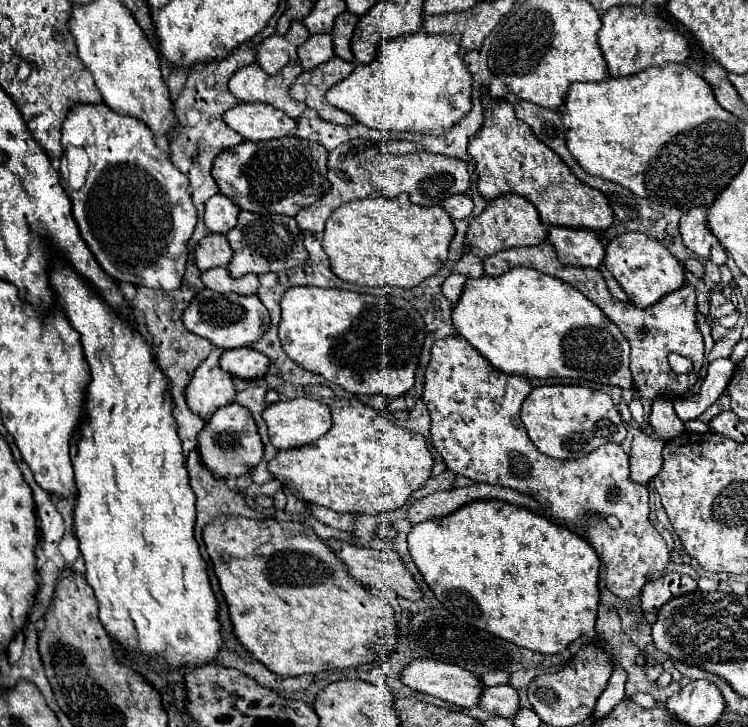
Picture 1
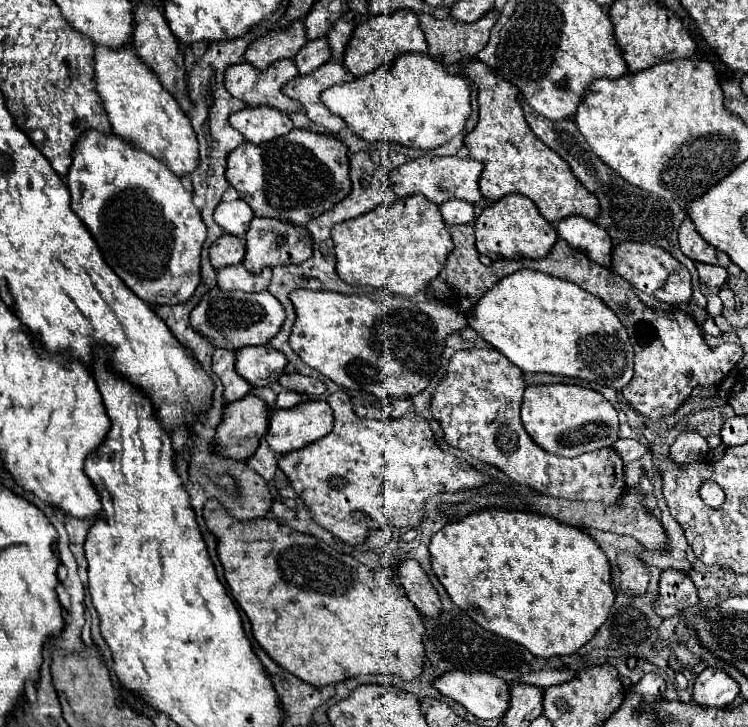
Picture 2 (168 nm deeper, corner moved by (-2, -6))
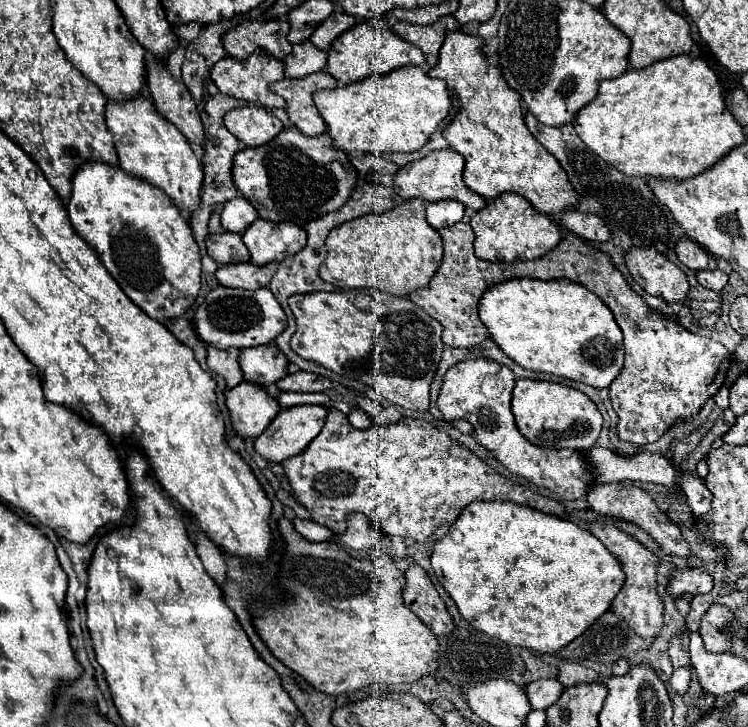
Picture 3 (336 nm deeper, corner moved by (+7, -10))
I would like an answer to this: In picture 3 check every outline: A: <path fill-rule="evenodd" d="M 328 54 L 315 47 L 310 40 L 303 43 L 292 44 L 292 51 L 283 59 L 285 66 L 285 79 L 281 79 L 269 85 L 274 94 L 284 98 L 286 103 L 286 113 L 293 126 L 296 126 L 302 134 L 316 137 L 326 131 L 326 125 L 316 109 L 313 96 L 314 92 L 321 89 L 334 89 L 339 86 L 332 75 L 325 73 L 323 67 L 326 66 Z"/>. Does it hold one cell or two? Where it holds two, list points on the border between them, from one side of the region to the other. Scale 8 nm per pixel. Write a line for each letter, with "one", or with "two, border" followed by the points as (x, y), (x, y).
A: two, border (322, 70), (298, 78), (285, 77)

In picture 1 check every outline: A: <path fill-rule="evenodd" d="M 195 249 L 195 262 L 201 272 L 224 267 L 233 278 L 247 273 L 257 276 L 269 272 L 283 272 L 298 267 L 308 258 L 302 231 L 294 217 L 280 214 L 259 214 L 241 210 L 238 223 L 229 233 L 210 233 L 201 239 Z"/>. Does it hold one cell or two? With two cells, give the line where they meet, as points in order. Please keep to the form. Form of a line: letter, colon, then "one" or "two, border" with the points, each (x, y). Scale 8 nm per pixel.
A: two, border (226, 234), (226, 239), (232, 250), (232, 256), (226, 268)

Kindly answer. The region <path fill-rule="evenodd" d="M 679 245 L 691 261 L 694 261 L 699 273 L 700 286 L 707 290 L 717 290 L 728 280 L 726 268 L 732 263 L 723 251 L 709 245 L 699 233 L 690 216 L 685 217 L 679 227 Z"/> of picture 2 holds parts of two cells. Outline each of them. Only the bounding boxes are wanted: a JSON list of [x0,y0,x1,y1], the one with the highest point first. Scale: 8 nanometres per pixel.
[[679,216,732,268],[695,262,728,290]]

